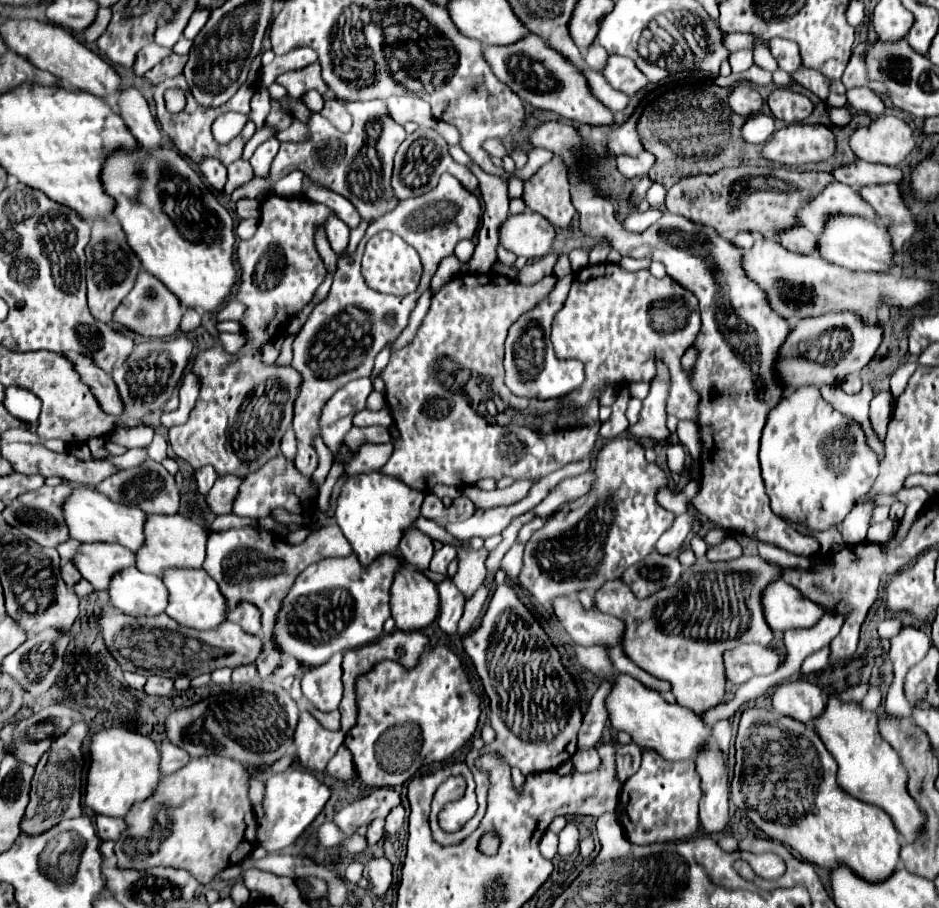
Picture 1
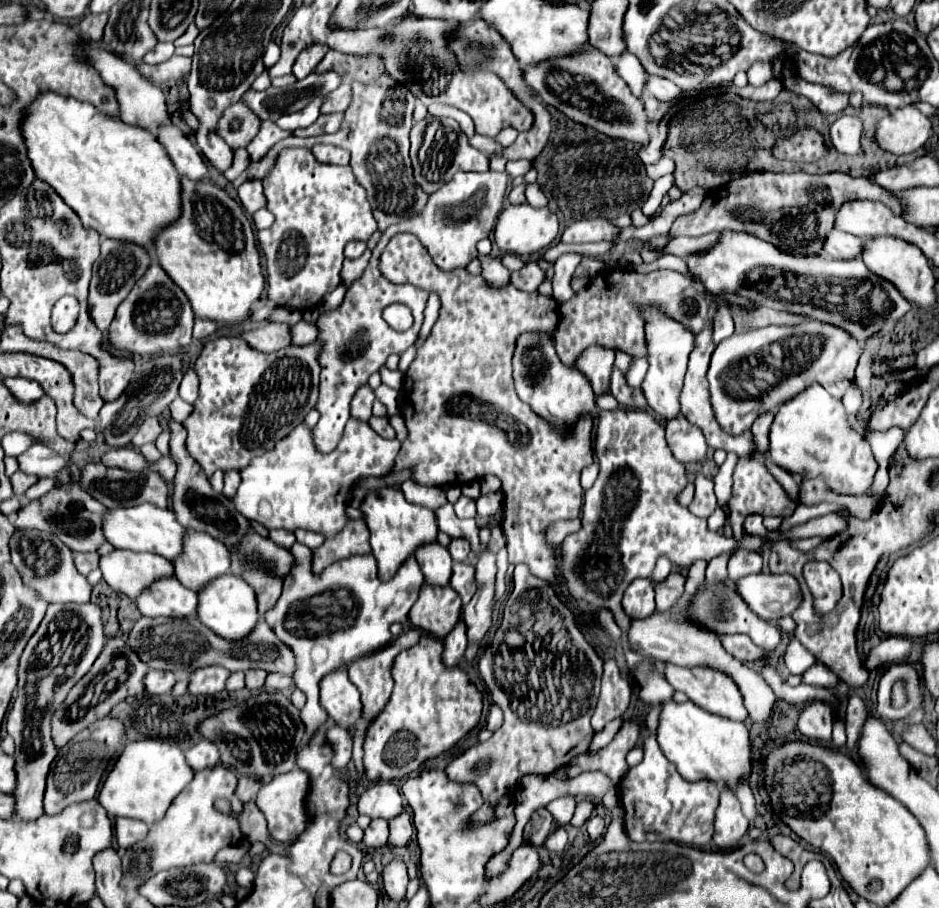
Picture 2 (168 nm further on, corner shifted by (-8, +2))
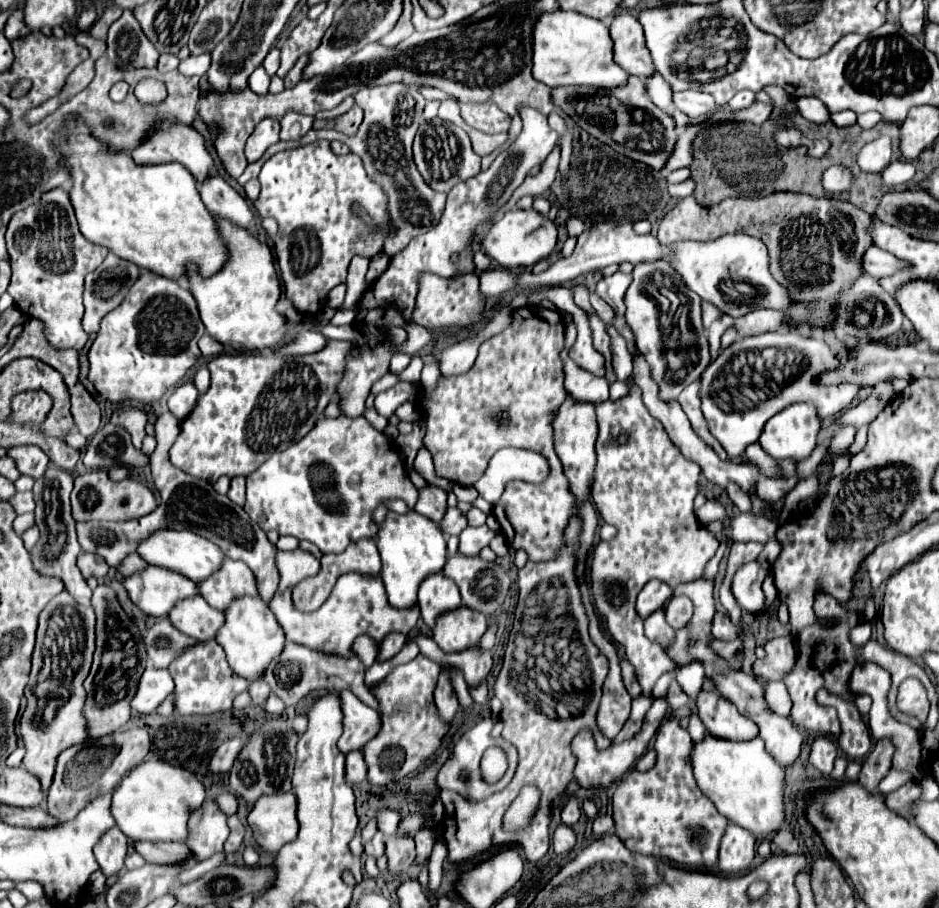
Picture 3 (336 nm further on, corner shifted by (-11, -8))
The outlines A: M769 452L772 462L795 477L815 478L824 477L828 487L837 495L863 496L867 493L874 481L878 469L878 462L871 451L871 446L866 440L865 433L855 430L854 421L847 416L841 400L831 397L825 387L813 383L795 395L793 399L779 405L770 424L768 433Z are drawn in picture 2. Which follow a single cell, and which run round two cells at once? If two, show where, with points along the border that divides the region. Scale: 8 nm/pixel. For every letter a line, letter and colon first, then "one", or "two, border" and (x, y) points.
A: one

